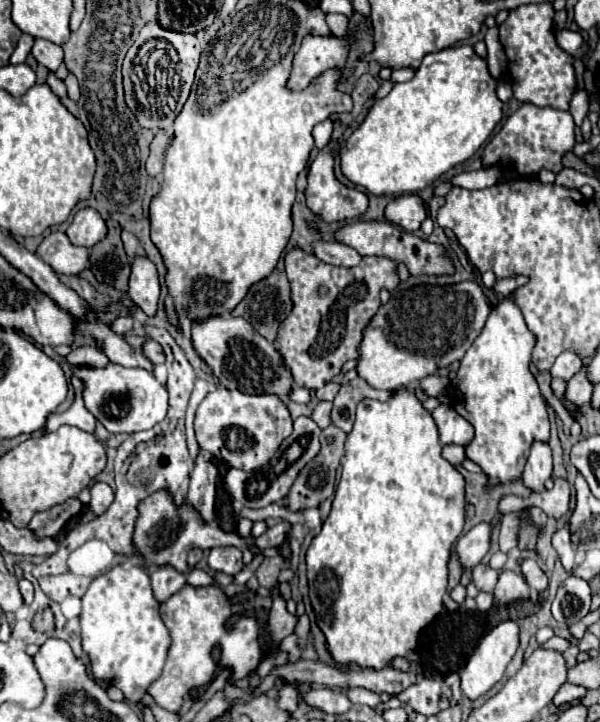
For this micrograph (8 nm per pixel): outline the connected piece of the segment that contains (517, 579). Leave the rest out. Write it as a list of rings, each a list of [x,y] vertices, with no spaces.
[[[505,569],[499,573],[497,585],[495,585],[495,597],[501,603],[513,603],[517,599],[527,599],[529,587],[519,573]]]

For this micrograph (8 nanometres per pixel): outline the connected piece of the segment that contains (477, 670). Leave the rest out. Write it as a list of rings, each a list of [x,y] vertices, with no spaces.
[[[513,619],[501,621],[497,627],[493,627],[483,637],[483,641],[477,645],[475,653],[469,657],[469,661],[467,661],[467,665],[461,673],[461,691],[463,691],[463,695],[469,697],[469,699],[477,699],[485,691],[489,691],[503,677],[505,667],[513,659],[517,647],[519,647],[519,625],[517,625],[517,621],[513,621]]]

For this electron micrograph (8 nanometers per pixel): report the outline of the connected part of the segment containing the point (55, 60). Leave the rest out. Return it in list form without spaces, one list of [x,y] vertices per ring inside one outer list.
[[[35,39],[31,53],[37,59],[37,63],[41,63],[49,71],[56,71],[63,61],[63,49],[51,41],[45,41],[45,39]]]

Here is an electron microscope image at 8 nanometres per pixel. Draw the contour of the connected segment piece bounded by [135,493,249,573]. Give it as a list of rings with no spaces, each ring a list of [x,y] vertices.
[[[153,493],[151,497],[147,497],[147,501],[143,501],[143,505],[139,505],[139,521],[135,525],[135,545],[139,549],[139,555],[145,559],[145,563],[155,563],[155,565],[171,565],[181,573],[189,573],[189,565],[187,565],[187,551],[191,547],[225,547],[225,545],[233,545],[233,547],[247,547],[249,539],[241,537],[239,533],[225,533],[217,523],[211,525],[203,525],[203,521],[199,521],[199,513],[195,513],[195,509],[191,509],[189,505],[181,505],[177,507],[171,497],[167,493]]]

